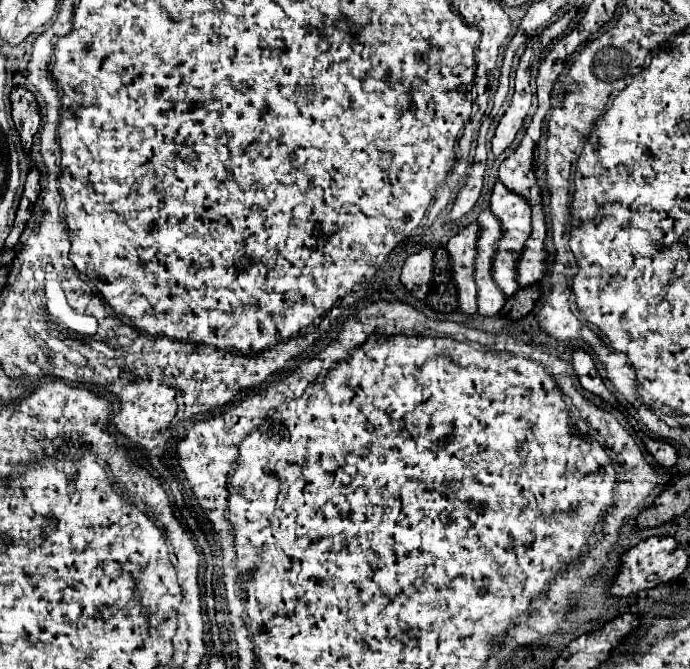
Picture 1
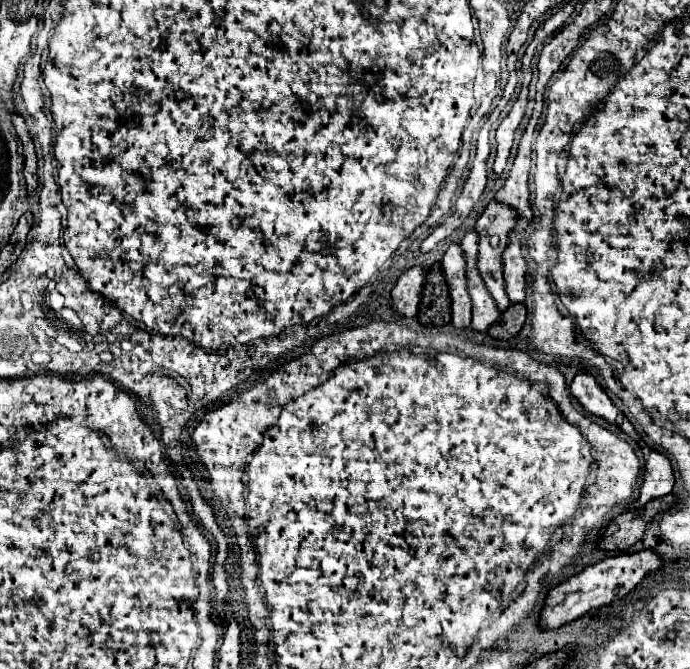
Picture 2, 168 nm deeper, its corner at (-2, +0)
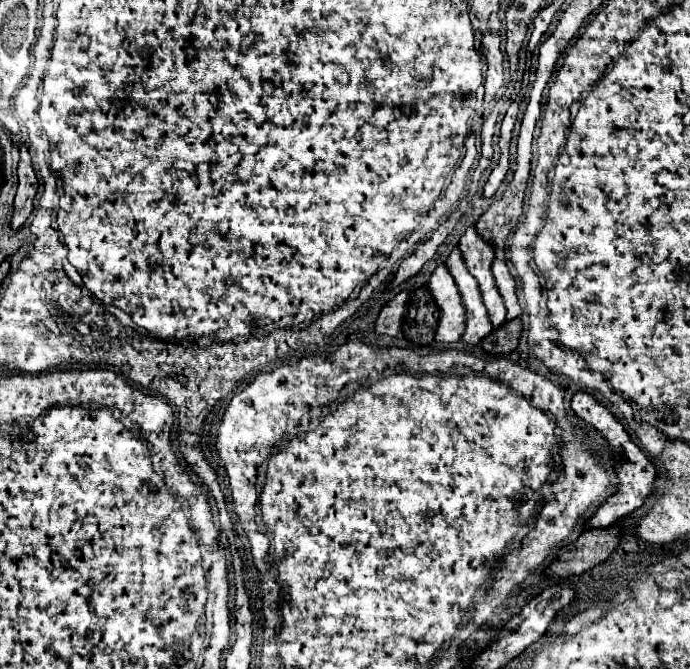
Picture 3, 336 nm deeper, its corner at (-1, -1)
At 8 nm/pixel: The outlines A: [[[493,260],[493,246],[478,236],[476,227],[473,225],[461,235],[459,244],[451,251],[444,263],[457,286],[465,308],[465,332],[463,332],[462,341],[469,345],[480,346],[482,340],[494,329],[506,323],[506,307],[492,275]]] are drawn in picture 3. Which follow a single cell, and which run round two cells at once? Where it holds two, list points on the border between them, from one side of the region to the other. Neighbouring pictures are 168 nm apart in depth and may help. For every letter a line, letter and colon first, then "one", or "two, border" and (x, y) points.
A: two, border (457, 246), (465, 268), (476, 281), (482, 303), (494, 328)

